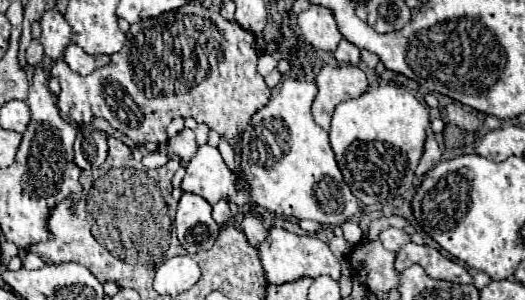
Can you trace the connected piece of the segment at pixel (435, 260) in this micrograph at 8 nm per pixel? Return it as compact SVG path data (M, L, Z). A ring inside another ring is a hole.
M407 243L397 251L397 269L409 267L409 263L421 263L425 273L433 279L445 279L453 283L471 283L473 277L467 271L465 265L459 261L453 261L449 257L443 257L437 249L429 245L415 245Z

